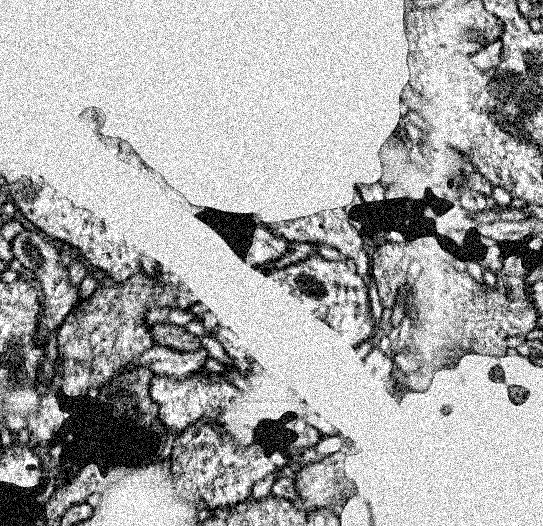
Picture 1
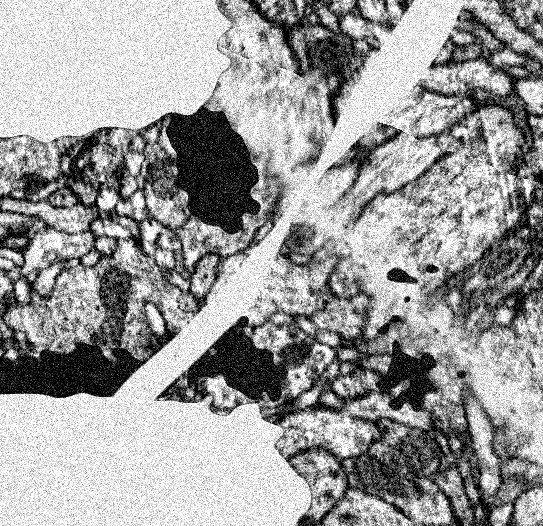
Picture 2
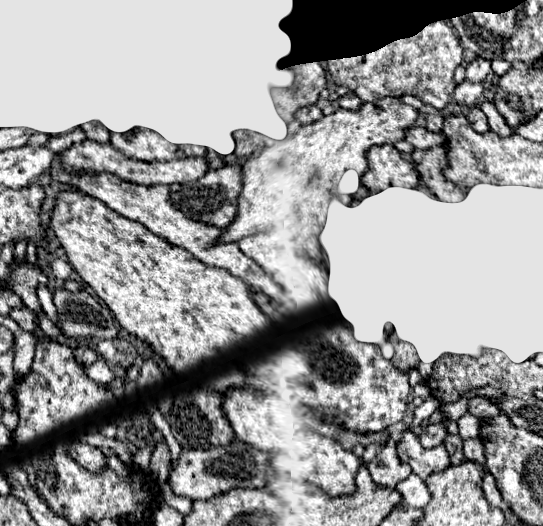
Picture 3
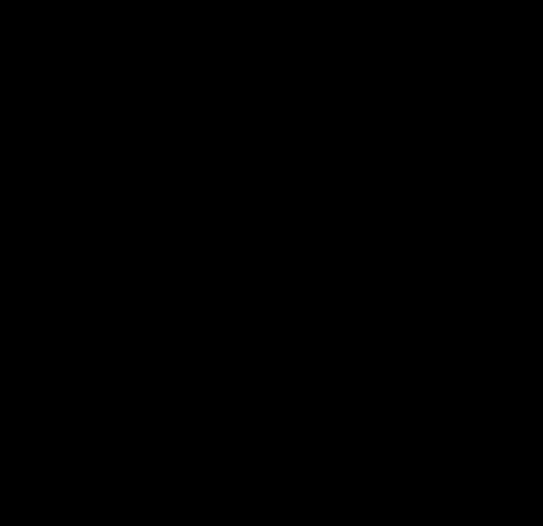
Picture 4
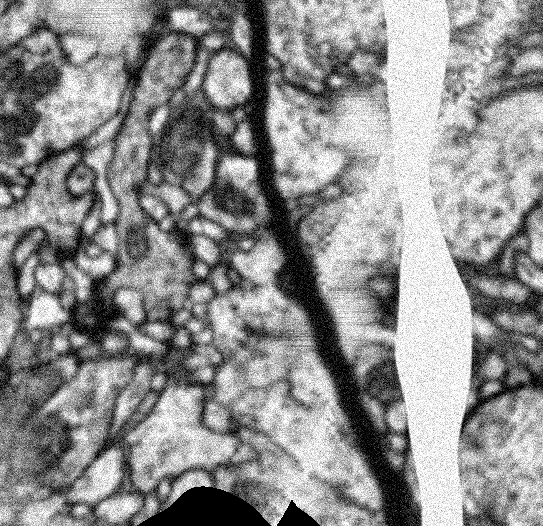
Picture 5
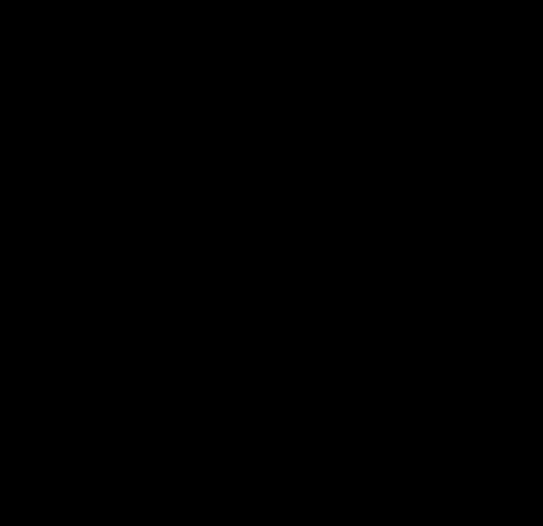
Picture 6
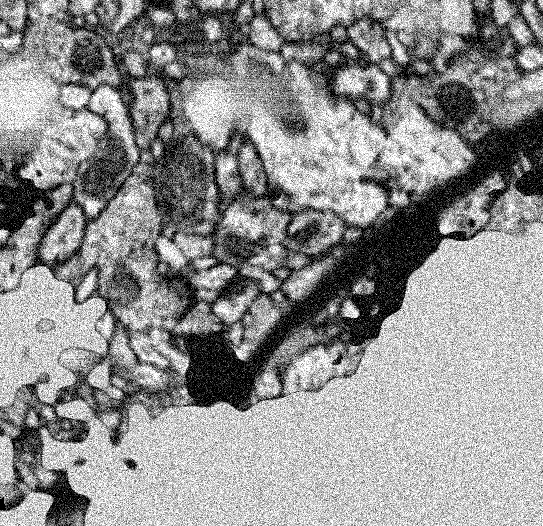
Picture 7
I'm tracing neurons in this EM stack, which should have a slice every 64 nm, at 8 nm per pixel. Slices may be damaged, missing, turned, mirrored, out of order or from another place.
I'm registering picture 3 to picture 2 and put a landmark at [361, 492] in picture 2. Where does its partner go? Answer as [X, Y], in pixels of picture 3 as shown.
[246, 485]

